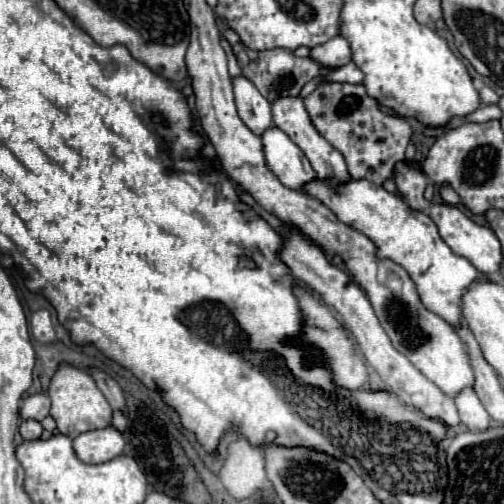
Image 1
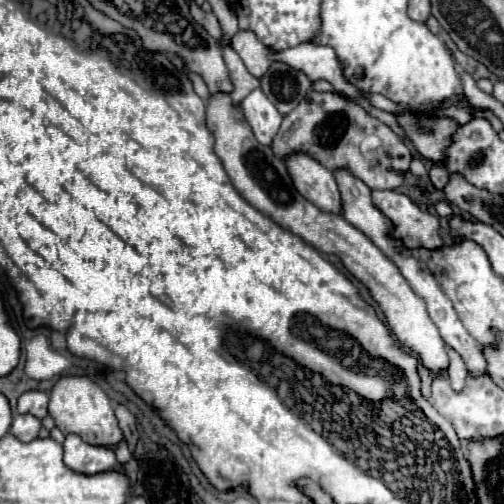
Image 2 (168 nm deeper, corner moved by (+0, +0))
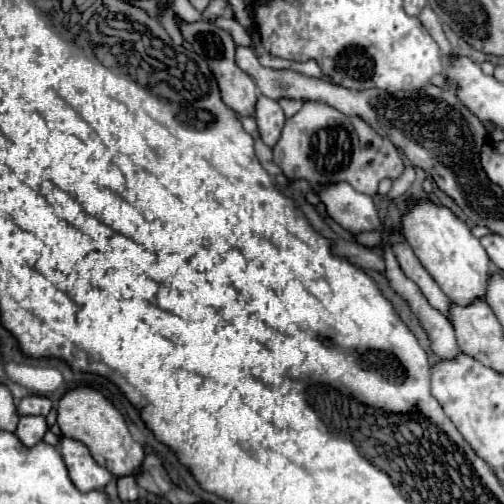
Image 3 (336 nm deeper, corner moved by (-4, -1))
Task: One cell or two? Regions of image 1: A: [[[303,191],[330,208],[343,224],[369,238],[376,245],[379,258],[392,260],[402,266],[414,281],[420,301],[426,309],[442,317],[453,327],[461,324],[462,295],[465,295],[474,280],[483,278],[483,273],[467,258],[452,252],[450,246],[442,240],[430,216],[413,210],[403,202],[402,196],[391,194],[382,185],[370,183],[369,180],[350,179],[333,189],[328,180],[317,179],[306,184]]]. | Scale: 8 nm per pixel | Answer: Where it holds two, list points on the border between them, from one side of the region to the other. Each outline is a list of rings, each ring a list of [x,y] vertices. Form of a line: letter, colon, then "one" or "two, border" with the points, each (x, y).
A: one

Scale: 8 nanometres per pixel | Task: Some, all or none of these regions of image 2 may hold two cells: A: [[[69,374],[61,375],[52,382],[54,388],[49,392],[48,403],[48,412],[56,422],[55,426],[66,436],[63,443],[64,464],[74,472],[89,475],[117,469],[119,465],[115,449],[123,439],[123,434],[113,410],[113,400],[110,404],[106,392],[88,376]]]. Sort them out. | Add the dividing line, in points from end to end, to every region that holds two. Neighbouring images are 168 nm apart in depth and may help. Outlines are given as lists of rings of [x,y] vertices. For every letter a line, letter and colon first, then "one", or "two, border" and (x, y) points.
A: two, border (66, 436), (69, 433), (76, 433), (88, 443), (107, 445), (114, 449)

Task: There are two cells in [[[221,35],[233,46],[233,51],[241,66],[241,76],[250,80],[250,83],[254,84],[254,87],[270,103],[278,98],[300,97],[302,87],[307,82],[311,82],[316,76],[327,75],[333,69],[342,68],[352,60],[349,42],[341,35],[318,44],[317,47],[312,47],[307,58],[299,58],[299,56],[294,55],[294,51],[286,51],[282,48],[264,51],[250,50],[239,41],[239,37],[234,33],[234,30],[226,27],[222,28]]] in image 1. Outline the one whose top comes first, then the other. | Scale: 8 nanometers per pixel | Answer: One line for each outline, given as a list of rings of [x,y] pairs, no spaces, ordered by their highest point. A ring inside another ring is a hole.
[[[226,27],[222,28],[221,35],[233,46],[233,51],[241,66],[241,76],[245,76],[247,80],[250,80],[250,83],[254,84],[254,87],[270,103],[278,98],[300,97],[302,87],[307,82],[311,82],[316,76],[327,75],[332,71],[331,69],[322,68],[322,65],[309,57],[299,58],[299,56],[295,56],[294,51],[286,51],[282,48],[264,51],[250,50],[239,41],[239,37],[234,33],[234,30]]]
[[[338,35],[325,43],[312,47],[309,58],[317,61],[324,69],[337,69],[348,64],[352,60],[349,42]]]

